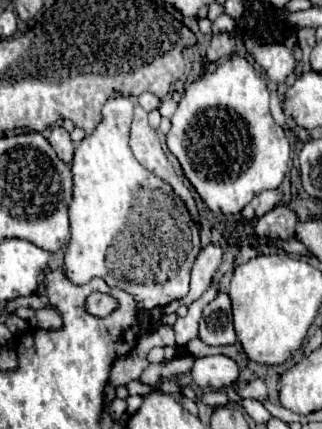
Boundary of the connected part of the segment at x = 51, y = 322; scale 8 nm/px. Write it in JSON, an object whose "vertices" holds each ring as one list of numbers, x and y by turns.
{"vertices":[[40,308,36,310,36,314,28,320,30,326,34,328,46,328,46,330,54,330,62,326,62,318,52,310,52,308]]}

